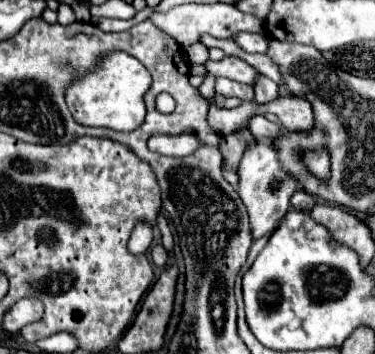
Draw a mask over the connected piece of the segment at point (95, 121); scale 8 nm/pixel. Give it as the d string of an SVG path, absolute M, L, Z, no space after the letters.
M109 53L97 71L67 89L67 107L77 123L89 127L111 127L117 131L133 131L145 119L145 93L151 87L149 71L127 53Z

